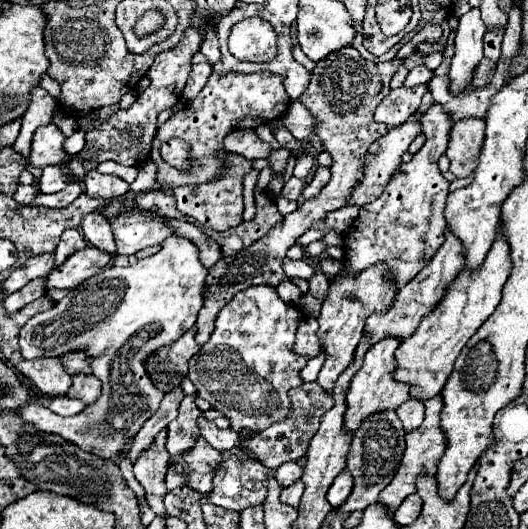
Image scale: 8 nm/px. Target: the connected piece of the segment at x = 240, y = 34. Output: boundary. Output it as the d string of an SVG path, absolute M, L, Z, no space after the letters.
M247 18L233 26L229 36L229 52L241 56L241 48L247 46L273 46L277 40L275 30L261 18Z

